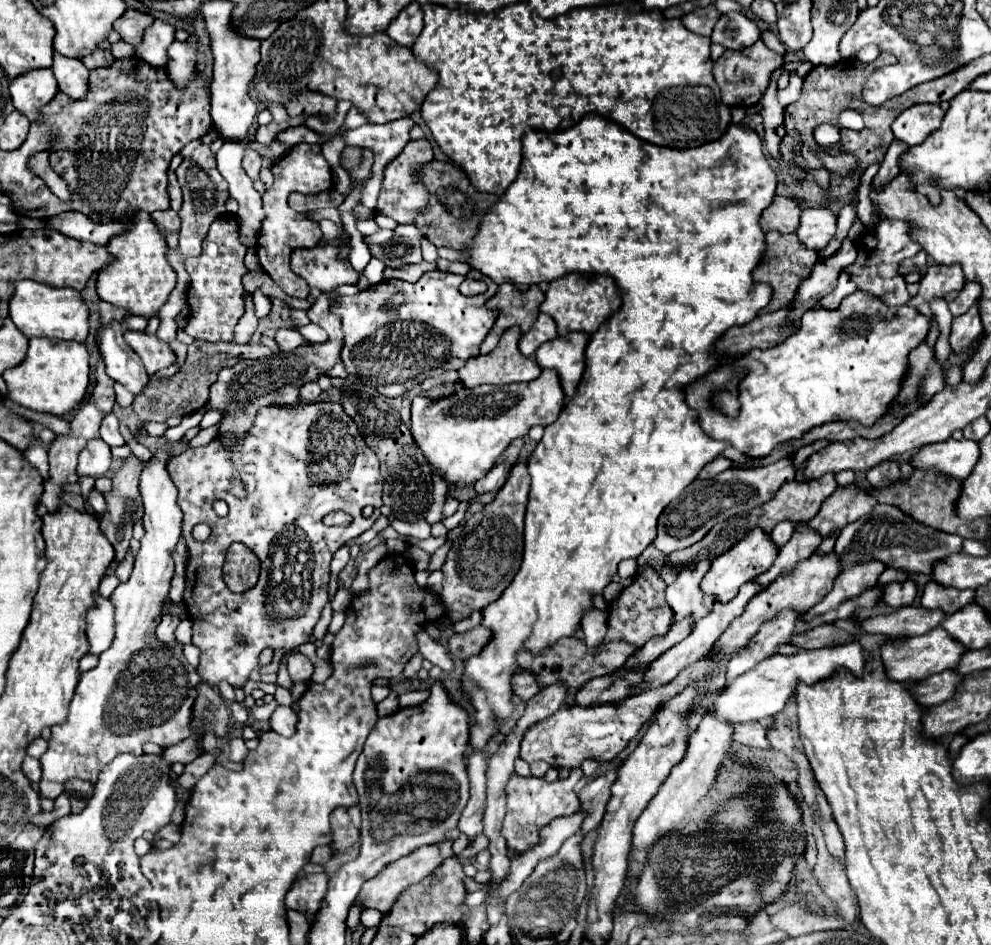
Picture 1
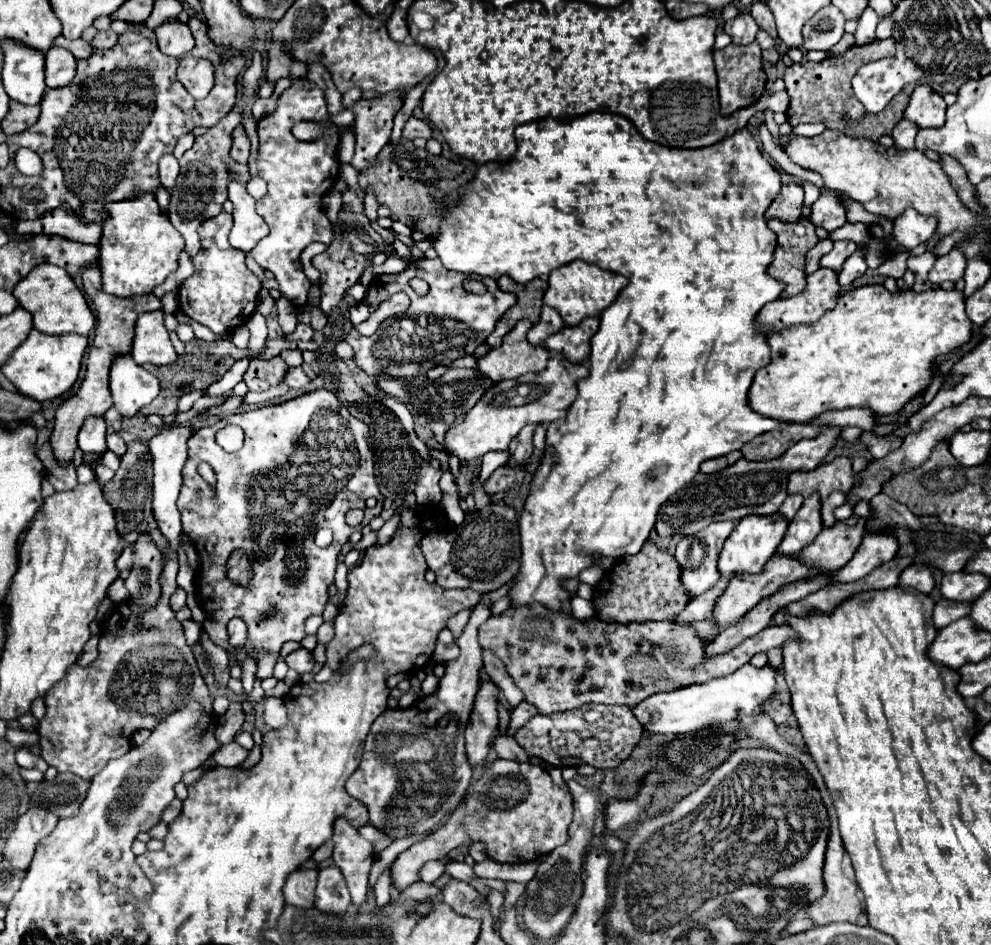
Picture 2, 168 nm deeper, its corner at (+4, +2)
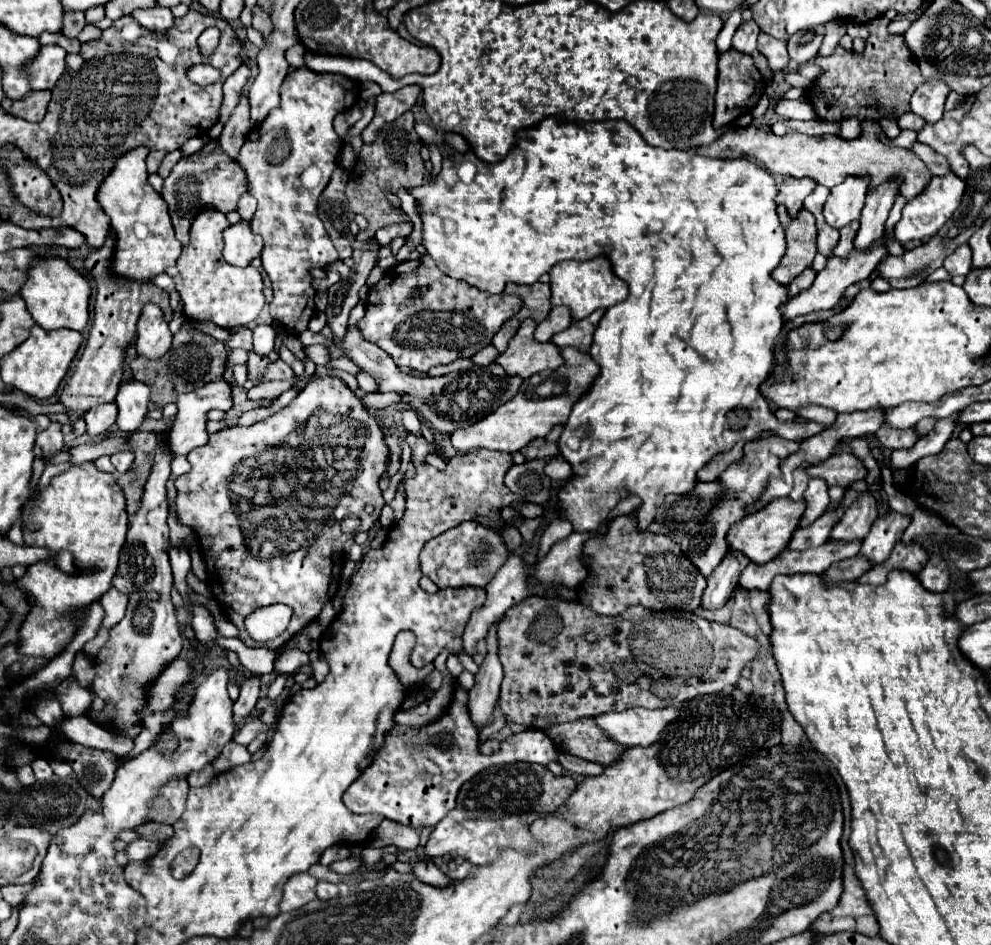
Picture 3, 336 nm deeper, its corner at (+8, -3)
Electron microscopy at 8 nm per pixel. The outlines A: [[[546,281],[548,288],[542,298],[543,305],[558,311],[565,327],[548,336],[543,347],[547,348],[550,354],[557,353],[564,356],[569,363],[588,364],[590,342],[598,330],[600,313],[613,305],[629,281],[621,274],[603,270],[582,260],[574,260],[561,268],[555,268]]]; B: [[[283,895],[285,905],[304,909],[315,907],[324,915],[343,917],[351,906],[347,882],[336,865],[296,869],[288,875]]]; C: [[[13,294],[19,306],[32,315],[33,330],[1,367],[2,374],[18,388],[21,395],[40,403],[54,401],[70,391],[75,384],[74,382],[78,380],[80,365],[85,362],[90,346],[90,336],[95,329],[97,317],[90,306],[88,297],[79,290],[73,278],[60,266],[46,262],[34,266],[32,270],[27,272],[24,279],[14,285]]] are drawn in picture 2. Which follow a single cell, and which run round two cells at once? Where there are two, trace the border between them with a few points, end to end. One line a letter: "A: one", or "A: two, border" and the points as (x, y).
A: two, border (598, 317), (591, 316), (582, 319), (574, 326), (565, 327)
B: two, border (319, 869), (315, 888), (313, 906)
C: two, border (33, 329), (35, 328), (52, 335), (79, 334), (89, 338)

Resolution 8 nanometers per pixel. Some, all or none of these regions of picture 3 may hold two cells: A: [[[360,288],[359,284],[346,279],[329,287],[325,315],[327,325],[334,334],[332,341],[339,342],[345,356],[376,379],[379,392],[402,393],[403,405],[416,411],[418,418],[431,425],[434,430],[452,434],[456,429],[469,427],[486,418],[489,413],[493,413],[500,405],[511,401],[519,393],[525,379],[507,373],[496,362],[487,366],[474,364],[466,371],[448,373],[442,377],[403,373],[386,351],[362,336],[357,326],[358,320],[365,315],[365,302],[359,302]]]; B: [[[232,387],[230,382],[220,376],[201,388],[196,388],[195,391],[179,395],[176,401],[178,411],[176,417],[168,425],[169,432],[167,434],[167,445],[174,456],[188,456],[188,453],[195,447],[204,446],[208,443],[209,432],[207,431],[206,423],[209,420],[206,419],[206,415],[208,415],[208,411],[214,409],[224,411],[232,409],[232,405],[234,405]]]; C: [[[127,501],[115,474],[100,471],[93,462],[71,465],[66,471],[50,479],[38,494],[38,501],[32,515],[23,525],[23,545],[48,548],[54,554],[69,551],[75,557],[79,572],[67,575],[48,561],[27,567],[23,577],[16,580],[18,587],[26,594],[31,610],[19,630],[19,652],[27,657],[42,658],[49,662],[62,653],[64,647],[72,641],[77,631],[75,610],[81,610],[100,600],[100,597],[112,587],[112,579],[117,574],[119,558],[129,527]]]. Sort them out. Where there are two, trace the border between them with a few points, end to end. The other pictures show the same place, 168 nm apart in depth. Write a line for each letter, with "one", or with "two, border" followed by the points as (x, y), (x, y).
A: two, border (359, 302), (349, 313), (343, 338), (338, 341)
B: one
C: one

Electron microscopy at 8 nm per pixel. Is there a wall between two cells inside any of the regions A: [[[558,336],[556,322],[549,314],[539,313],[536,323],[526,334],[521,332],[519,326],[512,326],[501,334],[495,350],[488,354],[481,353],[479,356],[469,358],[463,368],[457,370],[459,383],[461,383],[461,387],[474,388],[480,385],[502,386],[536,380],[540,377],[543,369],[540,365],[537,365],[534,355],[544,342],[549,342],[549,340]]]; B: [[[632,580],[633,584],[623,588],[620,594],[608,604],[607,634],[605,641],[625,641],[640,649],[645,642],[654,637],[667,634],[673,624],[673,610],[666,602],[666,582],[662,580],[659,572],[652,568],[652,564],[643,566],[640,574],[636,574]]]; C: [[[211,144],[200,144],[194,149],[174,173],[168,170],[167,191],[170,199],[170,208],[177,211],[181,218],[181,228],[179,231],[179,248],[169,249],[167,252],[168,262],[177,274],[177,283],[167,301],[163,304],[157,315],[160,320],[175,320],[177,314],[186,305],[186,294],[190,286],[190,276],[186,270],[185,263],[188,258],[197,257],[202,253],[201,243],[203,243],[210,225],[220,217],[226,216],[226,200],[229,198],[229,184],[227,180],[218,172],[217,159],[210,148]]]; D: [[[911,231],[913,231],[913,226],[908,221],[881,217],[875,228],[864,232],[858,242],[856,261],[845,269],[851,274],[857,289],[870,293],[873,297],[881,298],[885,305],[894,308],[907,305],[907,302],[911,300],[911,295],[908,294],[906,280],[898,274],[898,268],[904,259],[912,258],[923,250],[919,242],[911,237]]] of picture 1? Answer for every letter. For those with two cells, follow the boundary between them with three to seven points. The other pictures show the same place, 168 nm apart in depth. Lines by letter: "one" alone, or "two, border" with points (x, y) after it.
A: two, border (523, 334), (518, 340), (518, 348), (525, 355), (533, 357)
B: one
C: two, border (175, 172), (182, 195), (182, 204), (179, 207), (179, 211)
D: one

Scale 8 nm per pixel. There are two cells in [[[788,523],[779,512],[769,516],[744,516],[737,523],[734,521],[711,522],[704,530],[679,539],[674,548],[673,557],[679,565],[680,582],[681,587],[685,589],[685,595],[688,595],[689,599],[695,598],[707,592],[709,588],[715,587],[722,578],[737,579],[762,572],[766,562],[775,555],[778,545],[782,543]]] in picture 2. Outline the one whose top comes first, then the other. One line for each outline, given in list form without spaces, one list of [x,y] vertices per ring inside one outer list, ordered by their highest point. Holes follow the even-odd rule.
[[[779,512],[769,516],[744,516],[727,536],[717,561],[717,572],[722,578],[737,579],[762,572],[764,565],[775,555],[788,527],[787,520]]]
[[[734,521],[711,522],[704,530],[678,540],[673,557],[679,565],[681,587],[685,589],[685,595],[688,595],[689,599],[707,592],[722,579],[720,573],[717,572],[717,561],[727,536],[735,527]]]

